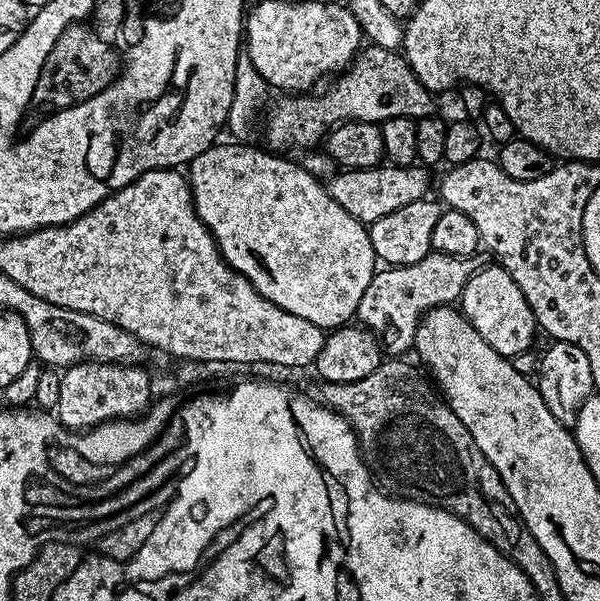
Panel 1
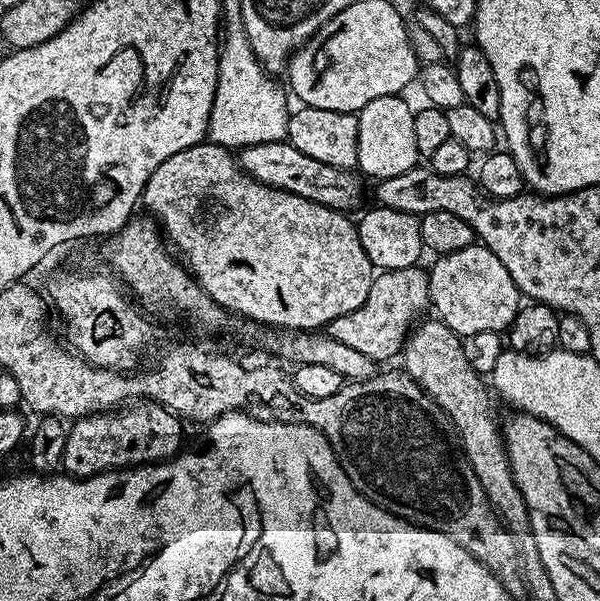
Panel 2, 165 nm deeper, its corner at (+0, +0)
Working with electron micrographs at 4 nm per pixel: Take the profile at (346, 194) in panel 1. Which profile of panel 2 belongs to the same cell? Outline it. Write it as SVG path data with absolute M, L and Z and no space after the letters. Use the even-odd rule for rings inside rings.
M287 140L262 142L258 146L239 149L238 159L241 168L258 182L286 190L290 194L298 194L298 198L310 198L310 202L318 202L336 212L351 213L351 208L358 207L364 200L365 181L359 171L326 166L326 162L318 162L318 158L302 154L302 150Z

